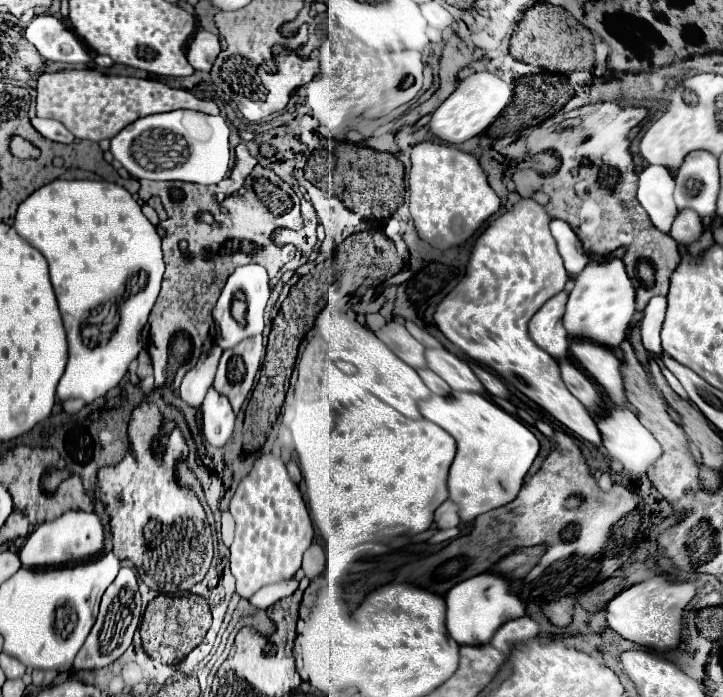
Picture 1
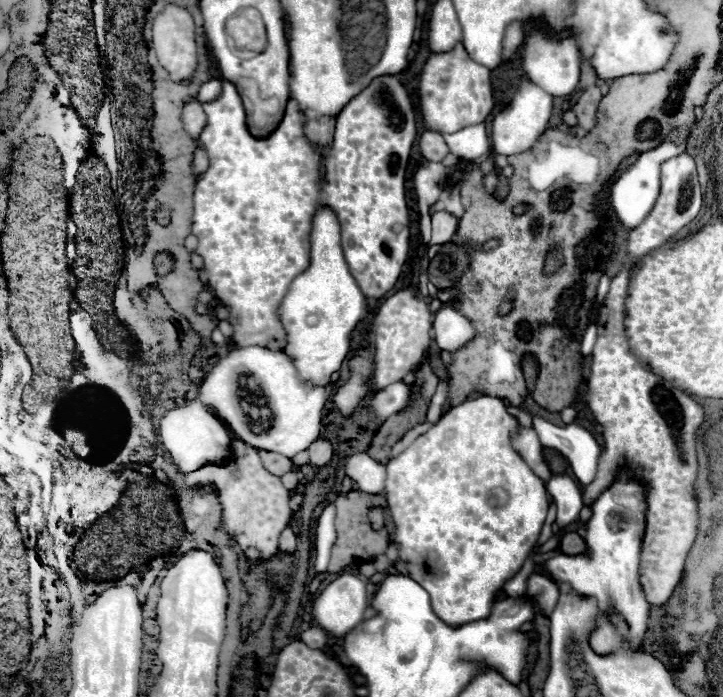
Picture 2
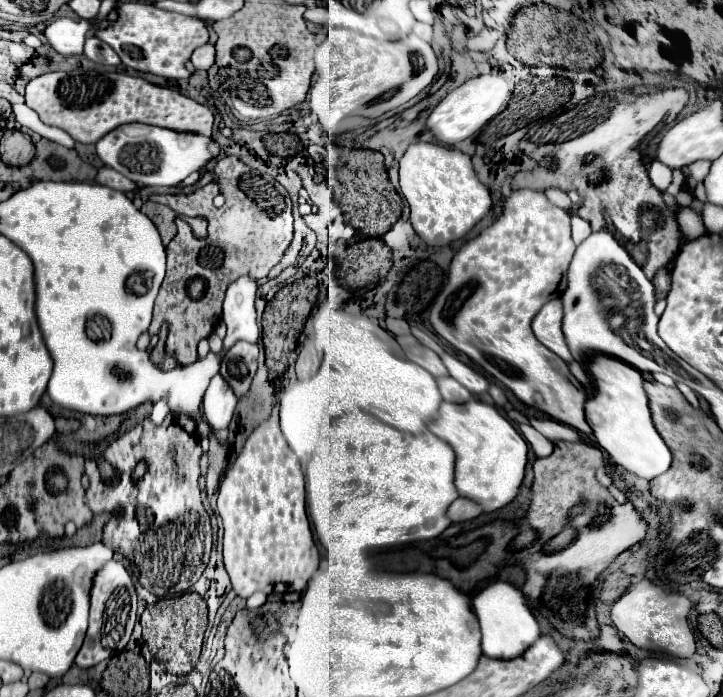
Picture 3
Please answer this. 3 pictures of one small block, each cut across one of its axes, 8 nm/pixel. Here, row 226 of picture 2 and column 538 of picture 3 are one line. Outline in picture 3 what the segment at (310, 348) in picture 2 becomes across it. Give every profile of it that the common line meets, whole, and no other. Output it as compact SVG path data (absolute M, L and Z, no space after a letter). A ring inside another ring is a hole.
M554 298L554 300L546 302L542 306L542 310L536 314L536 318L532 322L532 330L546 348L550 348L554 354L558 354L564 362L572 362L574 358L566 346L560 322L562 322L562 302L558 298Z

